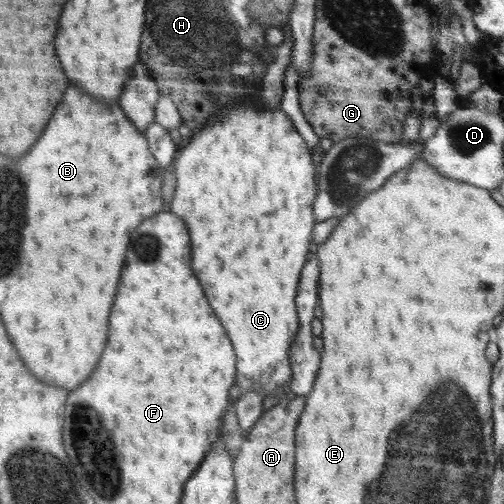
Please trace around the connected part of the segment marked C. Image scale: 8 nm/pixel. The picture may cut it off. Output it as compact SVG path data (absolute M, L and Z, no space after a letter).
M241 104L238 108L232 108L228 114L220 116L214 115L214 118L200 132L194 134L191 138L179 147L178 154L172 164L172 171L176 175L176 192L174 200L170 204L170 212L180 216L190 232L192 240L192 270L194 276L200 280L204 294L208 298L208 304L212 306L214 314L222 320L222 326L228 332L228 338L234 346L236 352L236 384L230 392L232 398L242 396L244 392L259 392L262 396L275 394L279 398L282 394L289 391L289 384L292 378L291 362L289 357L290 345L294 342L294 337L298 332L299 319L294 306L296 298L296 288L298 288L298 278L300 270L308 258L310 252L310 240L312 240L312 228L314 228L315 218L312 216L312 204L316 199L317 182L316 164L312 162L313 153L310 146L304 141L304 138L296 131L290 117L279 108L262 108L252 104Z

